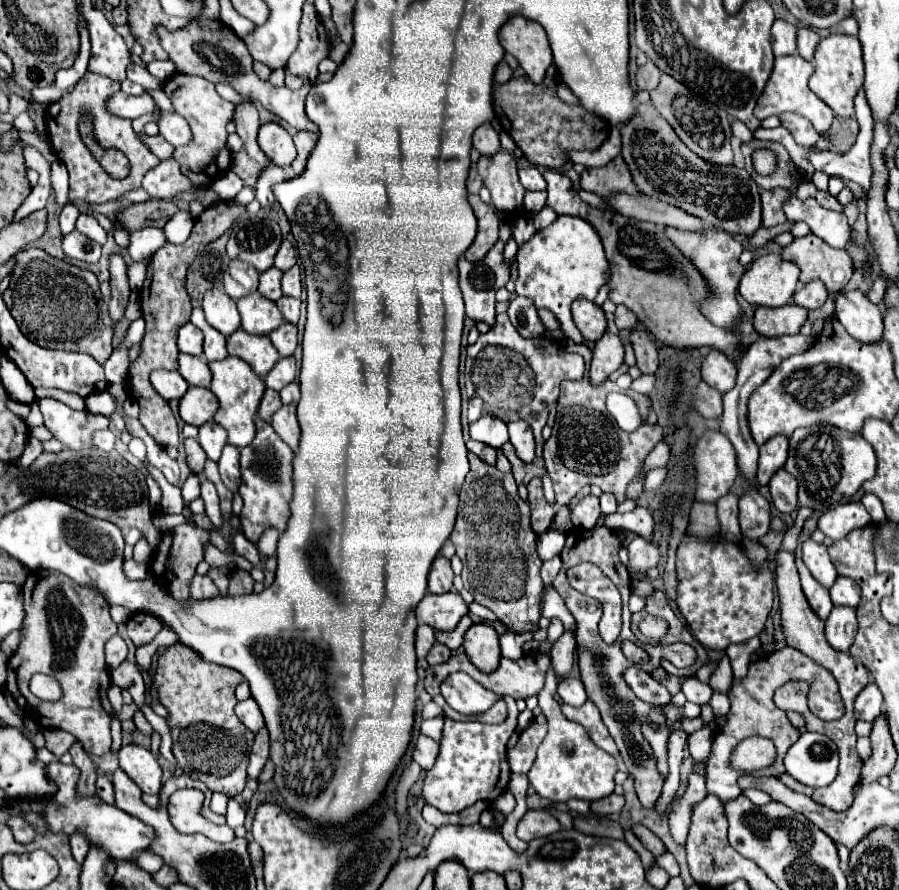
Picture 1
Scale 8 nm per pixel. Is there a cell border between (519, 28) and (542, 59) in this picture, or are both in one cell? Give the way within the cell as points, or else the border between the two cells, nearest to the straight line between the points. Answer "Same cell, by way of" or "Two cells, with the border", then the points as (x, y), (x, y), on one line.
Same cell, by way of (531, 42)

